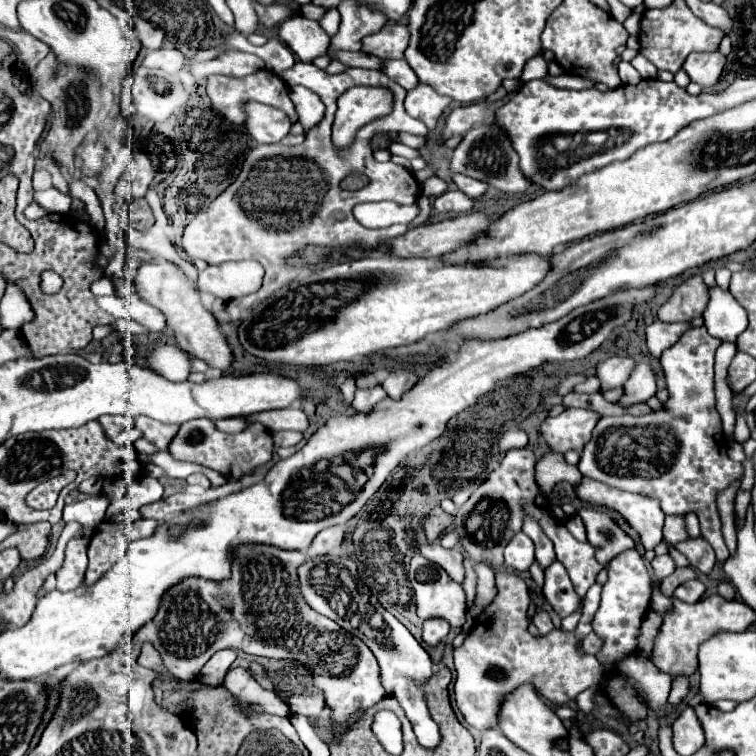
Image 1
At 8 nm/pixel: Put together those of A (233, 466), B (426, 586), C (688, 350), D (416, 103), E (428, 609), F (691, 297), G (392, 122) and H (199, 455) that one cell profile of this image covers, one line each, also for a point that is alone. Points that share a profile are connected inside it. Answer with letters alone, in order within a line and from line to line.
A H
B E
C
D
F
G

